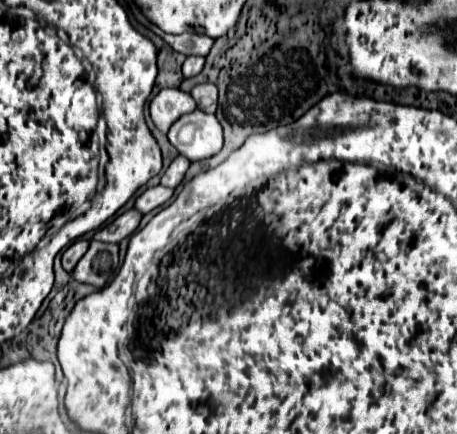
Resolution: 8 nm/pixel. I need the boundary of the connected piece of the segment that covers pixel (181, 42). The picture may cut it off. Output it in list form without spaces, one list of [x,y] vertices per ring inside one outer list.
[[[150,25],[150,29],[162,37],[174,51],[184,53],[185,56],[200,55],[206,57],[210,53],[214,39],[208,35],[196,35],[196,33],[182,33],[182,35],[168,35],[160,31],[156,25]]]

